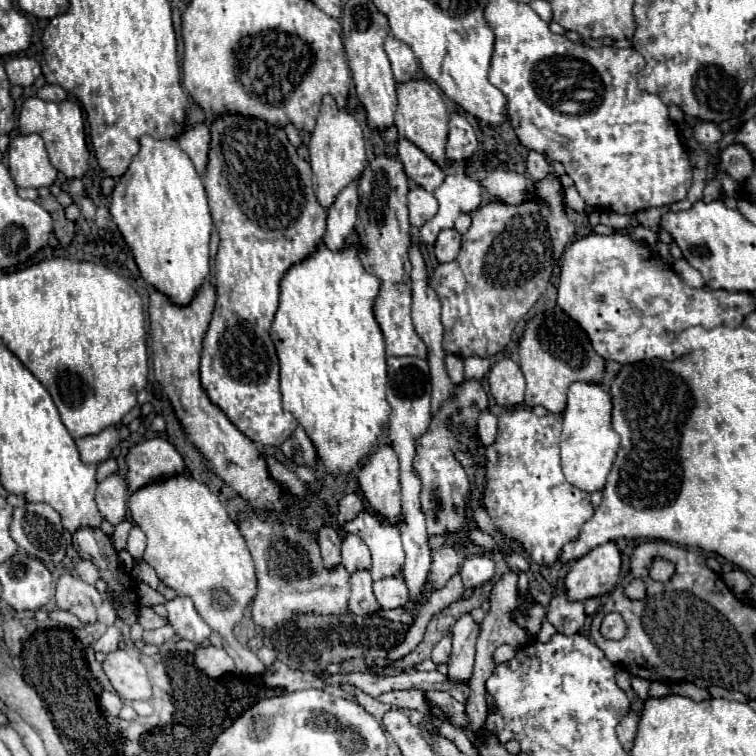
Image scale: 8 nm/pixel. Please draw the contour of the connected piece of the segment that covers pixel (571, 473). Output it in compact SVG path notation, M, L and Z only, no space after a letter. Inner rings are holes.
M574 382L568 390L568 404L564 410L562 424L562 470L570 484L592 494L602 492L606 476L614 464L620 436L612 430L612 402L604 384L582 384Z

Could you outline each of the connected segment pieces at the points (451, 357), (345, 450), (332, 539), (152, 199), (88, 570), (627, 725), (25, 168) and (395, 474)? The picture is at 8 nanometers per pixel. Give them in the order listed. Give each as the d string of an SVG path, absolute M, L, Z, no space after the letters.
M446 354L446 370L448 370L448 376L454 384L460 384L464 380L464 364L462 364L462 358L456 356L456 354Z
M348 238L348 246L346 250L342 252L332 252L328 250L324 244L318 246L318 250L314 254L310 254L306 260L302 260L300 264L292 266L286 276L282 278L282 284L280 284L280 306L278 306L278 312L276 312L276 318L272 322L272 328L270 328L270 336L272 336L272 342L276 346L276 352L278 352L278 360L280 360L280 390L282 390L282 404L284 404L284 410L288 410L290 414L294 414L294 418L304 426L308 438L312 438L312 444L316 446L316 456L320 458L320 464L324 464L324 470L332 476L346 476L350 474L352 470L356 470L362 460L372 452L372 448L376 446L376 440L382 432L382 428L386 426L388 422L388 416L390 416L390 404L386 402L386 394L384 394L384 388L386 388L386 354L384 354L384 336L380 332L380 326L378 322L374 320L374 298L378 294L378 288L380 288L380 280L372 274L368 274L358 258L358 246L352 242L352 238Z
M332 526L320 528L320 532L318 532L318 544L320 544L324 568L336 570L336 566L340 566L340 544L342 544L338 532Z
M142 136L140 152L112 192L110 214L134 254L140 276L150 286L156 286L156 290L172 294L176 302L188 302L188 298L196 294L196 286L200 286L200 282L204 282L210 274L208 242L212 232L212 216L202 178L198 176L188 154L178 148L176 140L156 140L152 136Z
M78 560L78 564L74 566L74 570L76 570L76 574L78 574L84 582L88 582L88 584L94 584L94 582L100 578L96 566L94 566L90 560Z
M628 712L628 716L624 716L618 724L618 740L622 742L624 750L630 750L632 744L634 744L634 736L636 736L636 728L638 728L638 714L634 712Z
M18 134L10 140L8 168L20 188L52 186L58 174L58 170L50 164L44 142L38 134Z
M378 448L358 474L358 484L368 504L388 522L400 522L400 470L398 456L392 448Z

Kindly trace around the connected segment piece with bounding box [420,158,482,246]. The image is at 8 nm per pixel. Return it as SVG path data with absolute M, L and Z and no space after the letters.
M464 158L452 162L452 166L446 168L444 182L434 190L434 196L440 204L438 214L420 228L422 244L432 246L442 228L454 228L454 220L458 218L458 214L472 212L480 206L482 184L466 174L468 166L468 158Z

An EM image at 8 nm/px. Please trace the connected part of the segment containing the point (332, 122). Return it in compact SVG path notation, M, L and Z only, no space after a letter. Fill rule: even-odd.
M324 96L322 100L308 150L310 150L310 166L314 172L314 192L318 202L324 208L332 206L332 202L336 200L336 194L340 194L340 190L344 190L350 182L356 182L368 164L366 152L364 152L362 128L358 126L356 118L350 112L340 110L336 106L332 96Z

